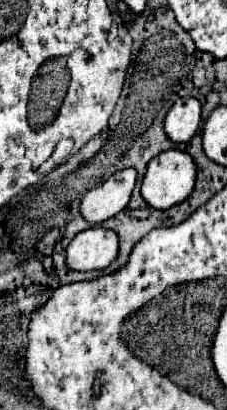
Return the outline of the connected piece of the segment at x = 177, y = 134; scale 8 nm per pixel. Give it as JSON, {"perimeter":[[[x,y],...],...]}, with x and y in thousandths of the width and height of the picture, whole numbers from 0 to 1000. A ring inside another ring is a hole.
{"perimeter":[[[793,239],[775,254],[749,263],[731,293],[722,293],[722,317],[740,337],[775,351],[846,341],[846,332],[872,322],[890,298],[890,254],[863,239]]]}

